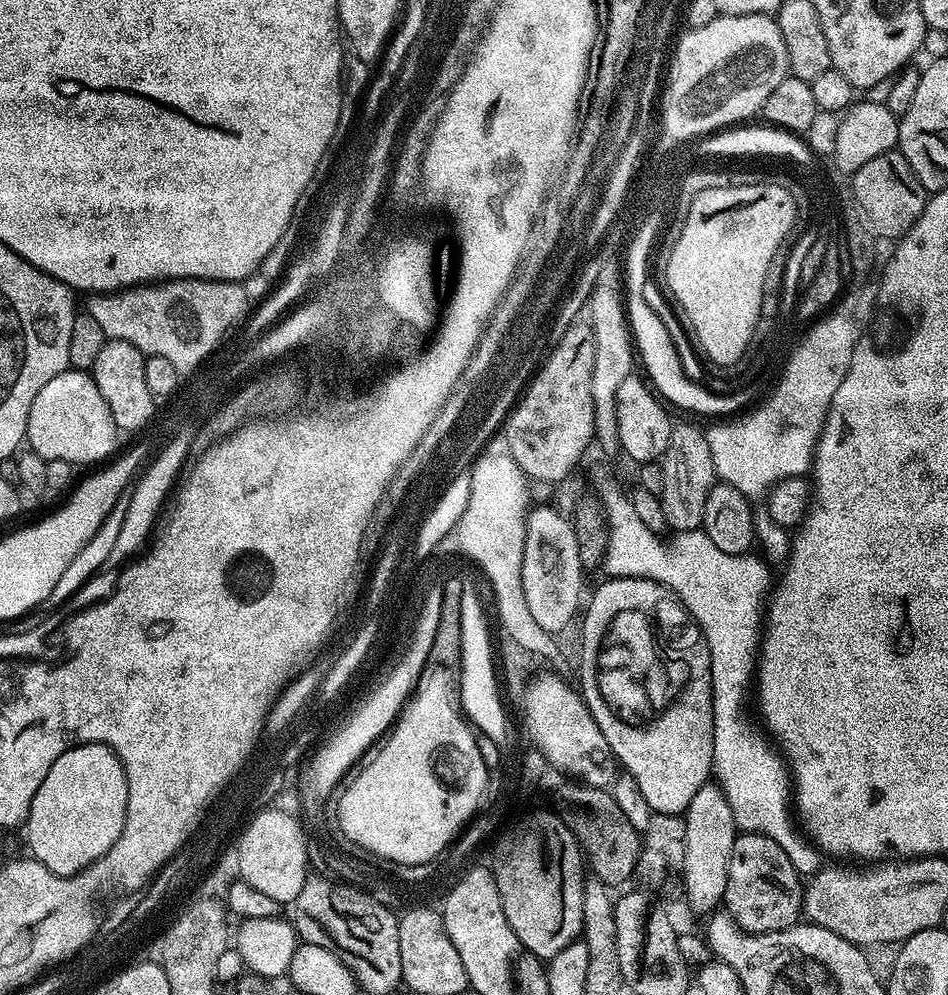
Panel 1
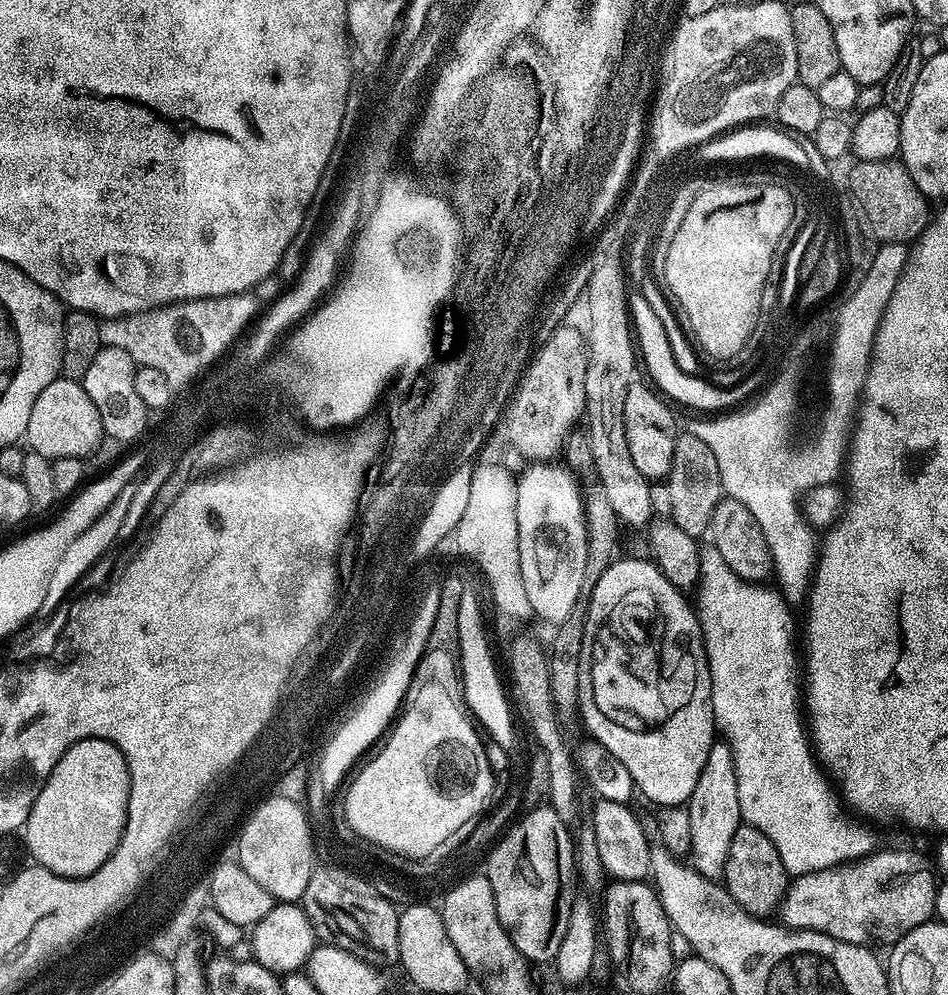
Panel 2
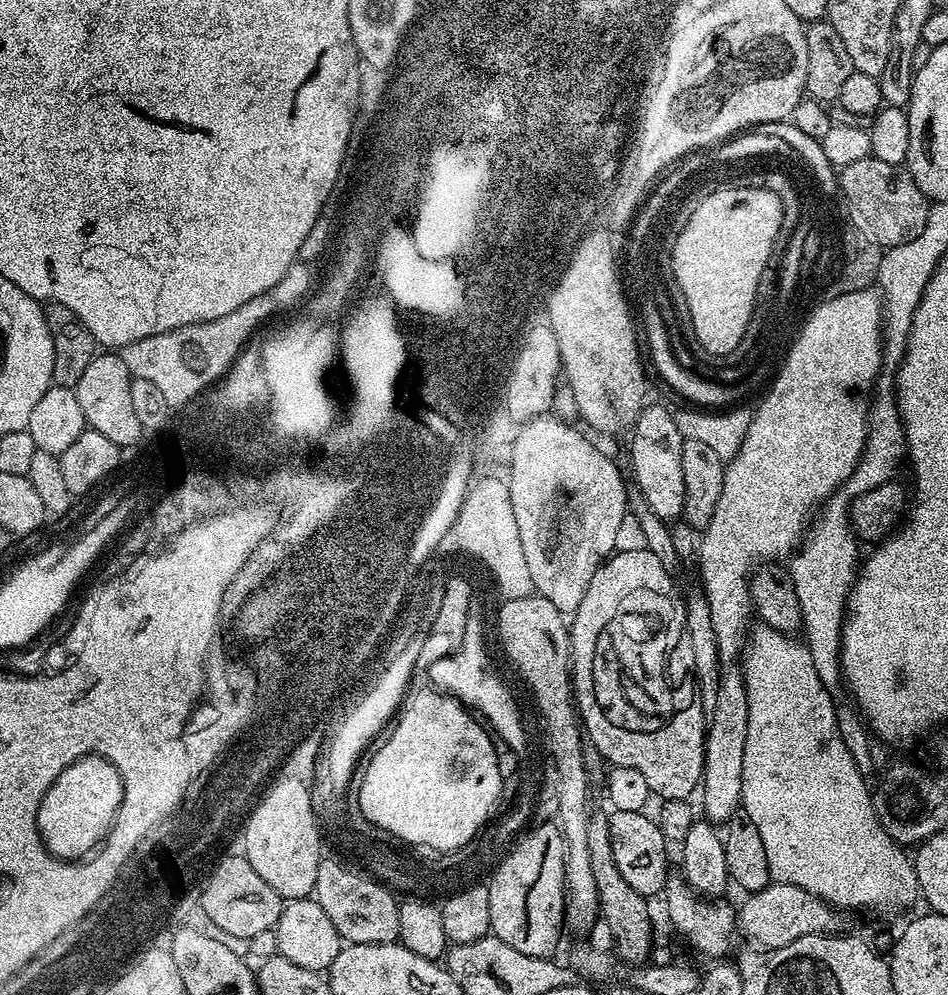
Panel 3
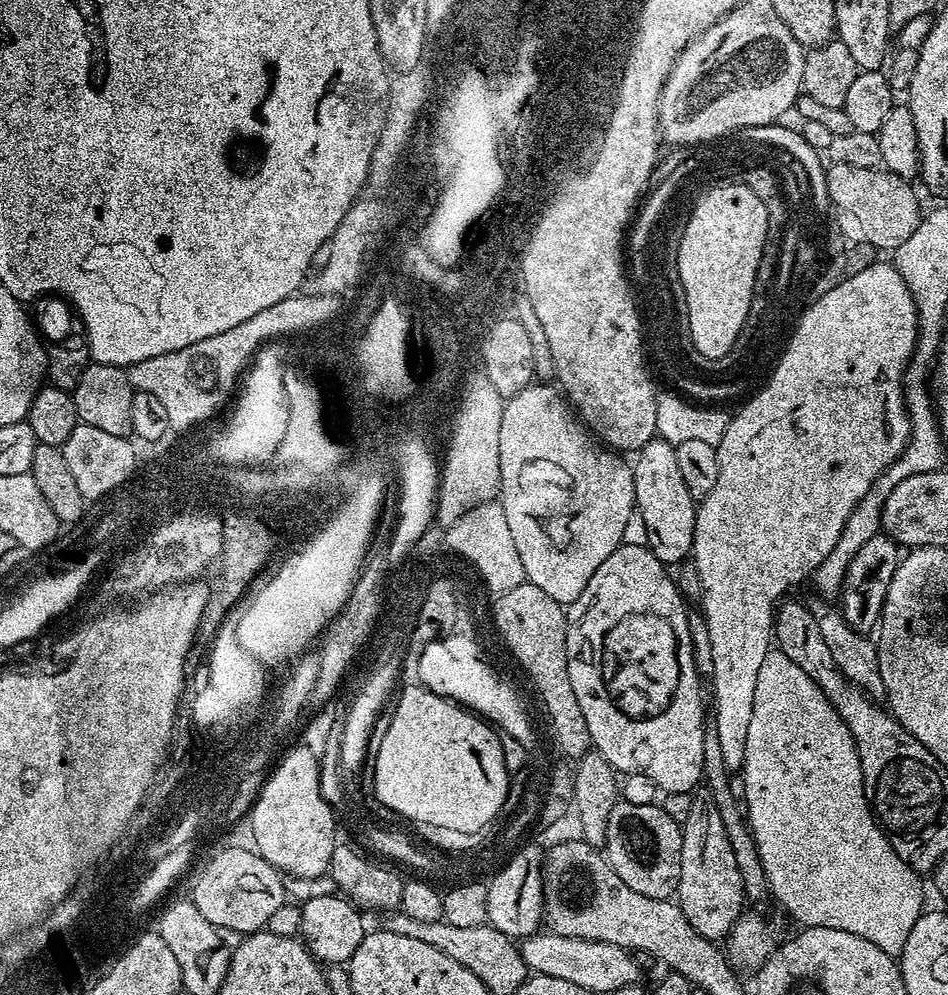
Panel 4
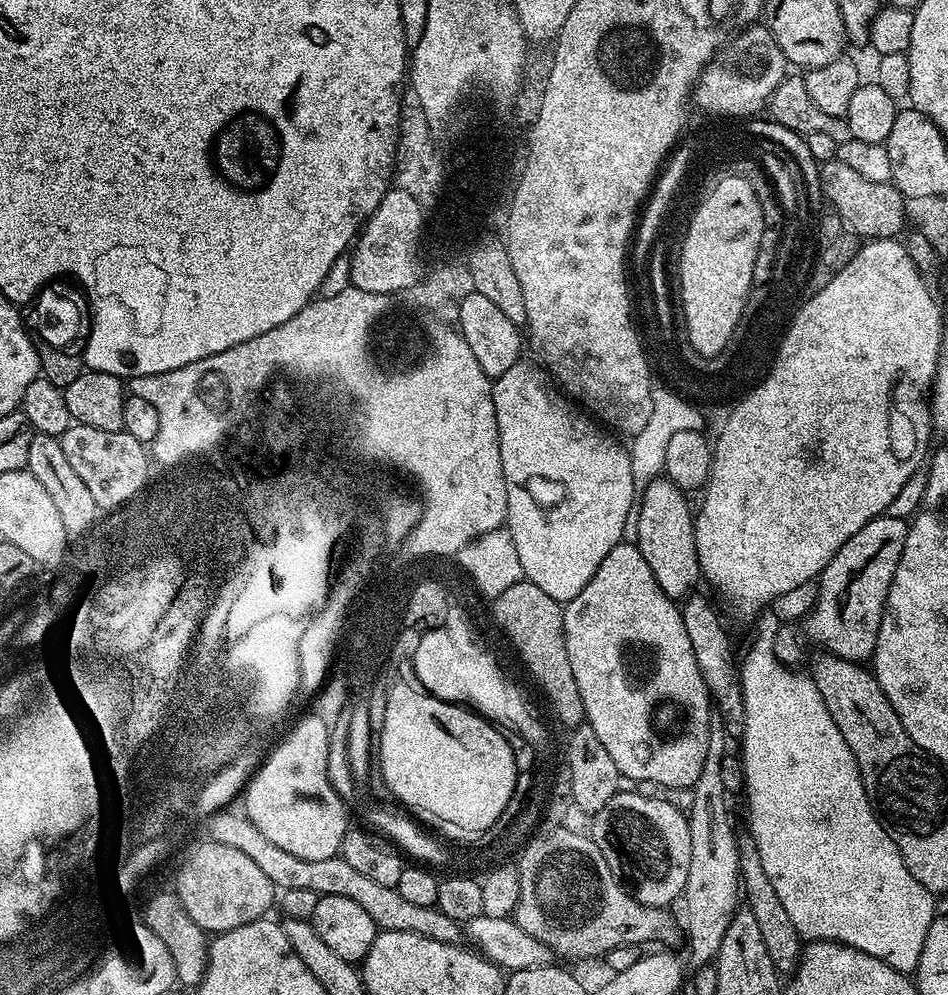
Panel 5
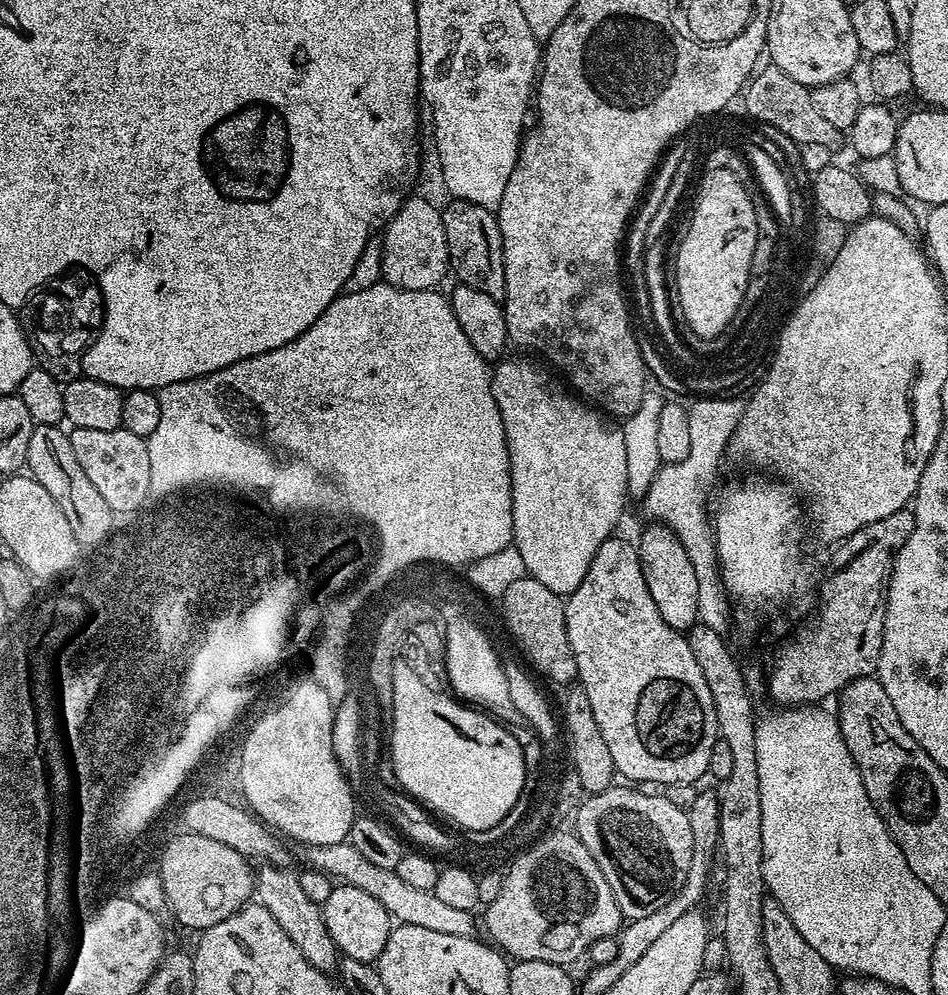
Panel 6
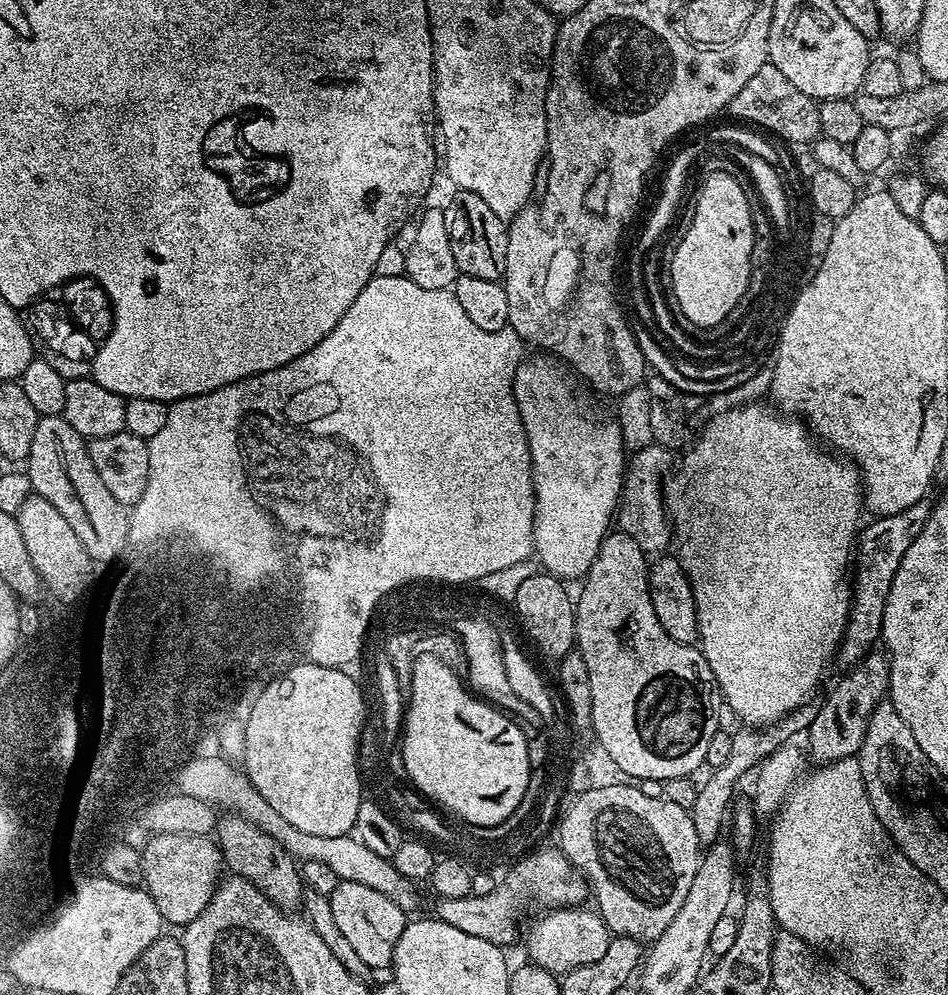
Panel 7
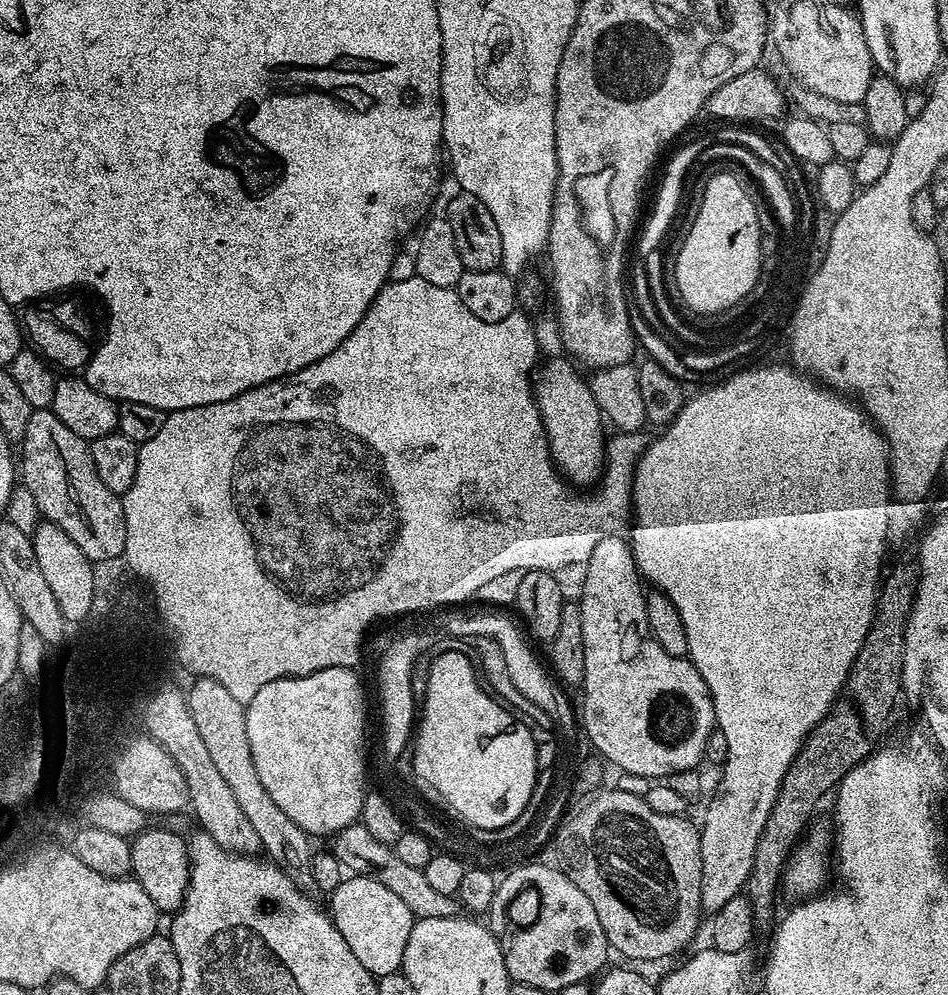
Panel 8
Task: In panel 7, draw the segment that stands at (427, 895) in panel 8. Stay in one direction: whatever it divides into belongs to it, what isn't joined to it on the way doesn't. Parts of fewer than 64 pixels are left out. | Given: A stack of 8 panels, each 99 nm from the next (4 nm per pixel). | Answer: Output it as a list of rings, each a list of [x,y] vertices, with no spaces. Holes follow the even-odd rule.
[[[555,847],[544,848],[525,860],[520,860],[497,883],[496,889],[485,897],[473,895],[466,898],[437,899],[435,919],[455,926],[474,938],[486,938],[486,942],[507,946],[516,940],[516,923],[537,904],[540,910],[575,908],[583,905],[590,896],[584,875],[574,867]]]

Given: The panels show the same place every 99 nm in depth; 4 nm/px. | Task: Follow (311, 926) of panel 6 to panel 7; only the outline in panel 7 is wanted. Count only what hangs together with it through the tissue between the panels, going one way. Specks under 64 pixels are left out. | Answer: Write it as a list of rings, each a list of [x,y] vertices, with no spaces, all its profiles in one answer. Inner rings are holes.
[[[224,814],[216,821],[214,839],[220,845],[227,871],[251,884],[270,902],[285,910],[299,909],[304,899],[304,884],[300,882],[298,862],[280,844],[260,830],[246,818],[235,814]]]

